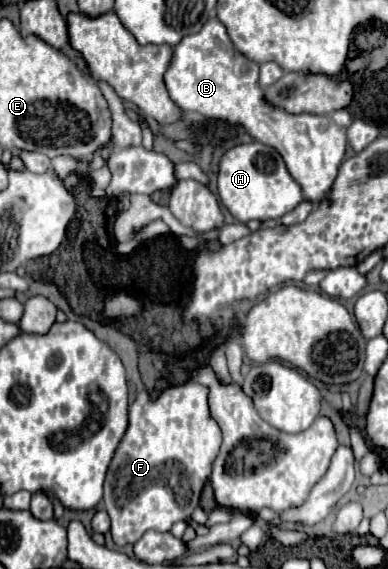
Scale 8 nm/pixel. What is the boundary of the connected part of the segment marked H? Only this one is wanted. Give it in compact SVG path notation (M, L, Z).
M259 141L235 145L227 153L223 153L219 161L217 187L223 207L239 223L247 223L251 219L279 219L293 207L297 207L303 199L299 183L289 175L281 155L273 147L267 147Z

